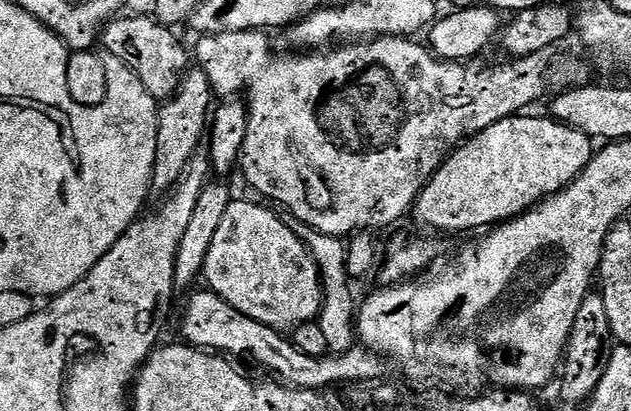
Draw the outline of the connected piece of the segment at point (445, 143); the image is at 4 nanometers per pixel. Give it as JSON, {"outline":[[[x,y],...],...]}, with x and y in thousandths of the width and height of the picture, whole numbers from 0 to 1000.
{"outline":[[[403,71],[401,75],[376,75],[374,80],[331,80],[314,92],[315,112],[312,112],[311,119],[306,119],[306,139],[307,146],[309,139],[312,146],[315,146],[311,148],[314,165],[325,173],[325,182],[334,204],[336,229],[345,231],[353,241],[366,241],[374,231],[385,231],[385,224],[391,224],[391,229],[388,229],[388,243],[391,251],[391,316],[388,319],[388,348],[385,350],[385,380],[382,384],[382,414],[385,411],[387,436],[391,438],[393,445],[398,448],[414,477],[425,479],[425,484],[417,484],[422,484],[425,491],[437,489],[437,494],[429,494],[441,501],[444,511],[456,509],[456,513],[461,516],[477,545],[480,545],[480,552],[485,552],[488,560],[499,560],[502,564],[513,567],[515,572],[542,582],[555,579],[558,572],[567,569],[571,562],[588,562],[582,557],[607,557],[612,552],[612,547],[620,547],[624,543],[624,538],[635,535],[643,518],[650,521],[653,516],[658,489],[661,482],[664,482],[664,467],[667,467],[667,462],[670,462],[672,455],[680,445],[683,428],[700,406],[704,392],[707,392],[708,384],[713,382],[715,375],[719,372],[735,343],[740,343],[746,333],[753,333],[758,324],[769,319],[775,309],[781,309],[781,299],[794,299],[794,290],[813,285],[827,277],[830,270],[840,268],[835,263],[838,263],[846,246],[857,243],[865,226],[873,226],[872,231],[895,226],[899,219],[910,214],[911,209],[929,204],[933,192],[933,187],[929,187],[930,178],[924,168],[922,153],[908,139],[902,139],[895,129],[886,129],[887,122],[884,117],[851,124],[837,139],[818,139],[808,153],[803,153],[810,158],[764,158],[764,146],[759,144],[748,144],[739,153],[732,148],[700,148],[697,139],[691,139],[689,131],[683,127],[681,117],[678,117],[675,107],[666,105],[666,109],[662,109],[662,105],[658,102],[662,97],[647,95],[643,90],[596,90],[593,95],[569,95],[561,105],[539,107],[536,114],[526,117],[523,124],[487,124],[479,134],[468,134],[474,139],[441,139],[441,134],[429,122],[429,109],[426,102],[423,102],[423,90],[425,83],[422,78],[409,71]]]}

